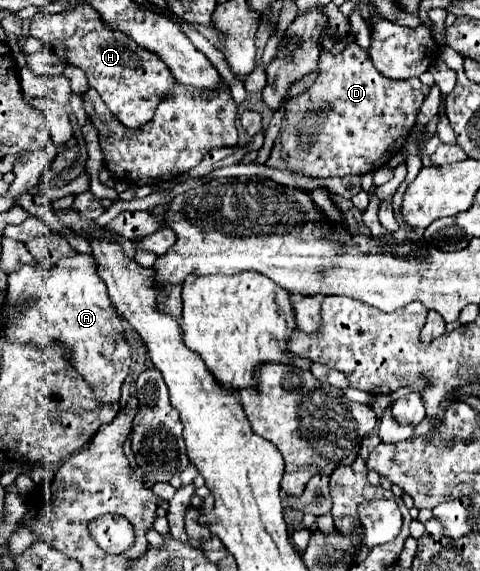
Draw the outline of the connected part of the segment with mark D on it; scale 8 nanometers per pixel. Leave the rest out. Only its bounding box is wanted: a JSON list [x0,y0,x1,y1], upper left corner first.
[266,44,430,178]

